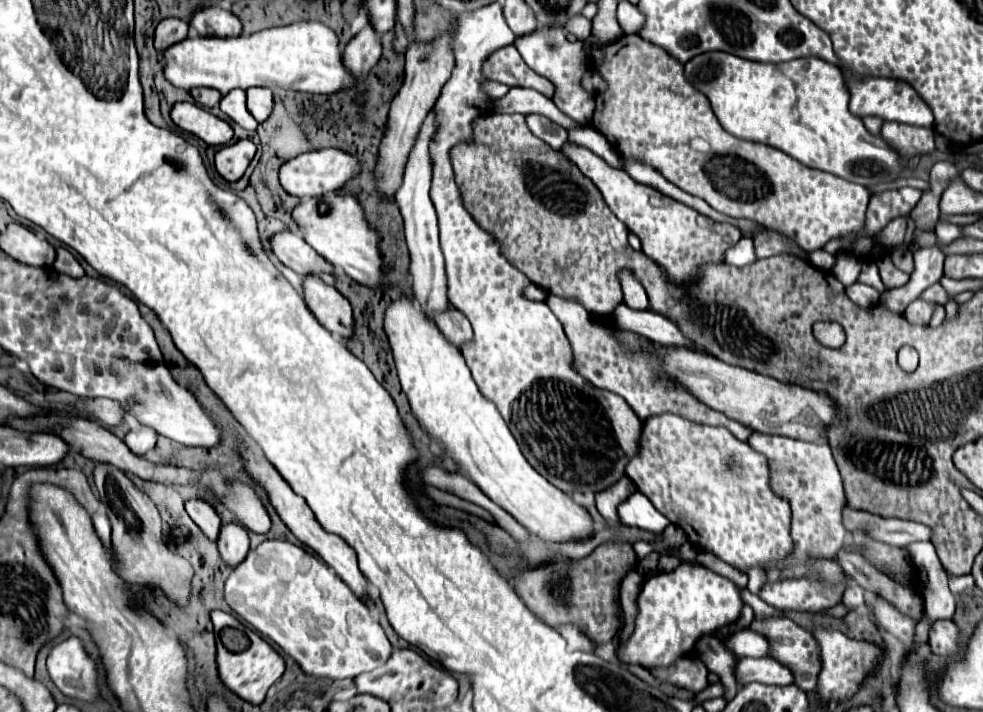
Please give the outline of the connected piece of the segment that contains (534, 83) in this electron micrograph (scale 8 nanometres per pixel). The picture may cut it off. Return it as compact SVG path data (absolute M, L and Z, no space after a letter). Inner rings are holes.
M514 45L502 47L502 49L494 51L494 55L490 55L490 59L486 59L486 75L490 75L492 81L506 83L508 87L520 85L520 87L536 89L546 97L554 95L554 85L546 77L542 77L534 69L530 69Z

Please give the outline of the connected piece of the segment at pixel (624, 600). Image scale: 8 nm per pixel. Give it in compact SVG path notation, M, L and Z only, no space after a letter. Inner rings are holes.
M634 569L626 575L626 579L622 581L622 589L620 589L620 603L622 603L622 611L626 617L626 625L620 633L620 639L626 639L626 635L630 635L630 631L634 631L634 611L636 611L636 597L638 591L641 590L643 577Z

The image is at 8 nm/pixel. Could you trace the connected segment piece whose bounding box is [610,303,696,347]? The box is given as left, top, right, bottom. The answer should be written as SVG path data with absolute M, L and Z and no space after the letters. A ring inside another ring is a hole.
M620 303L612 313L610 319L616 327L634 331L636 335L646 335L646 339L660 343L660 345L678 345L678 347L696 347L690 339L686 339L674 323L654 311L634 311Z

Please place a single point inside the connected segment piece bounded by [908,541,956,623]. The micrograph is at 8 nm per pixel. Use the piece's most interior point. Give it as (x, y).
(933, 586)

